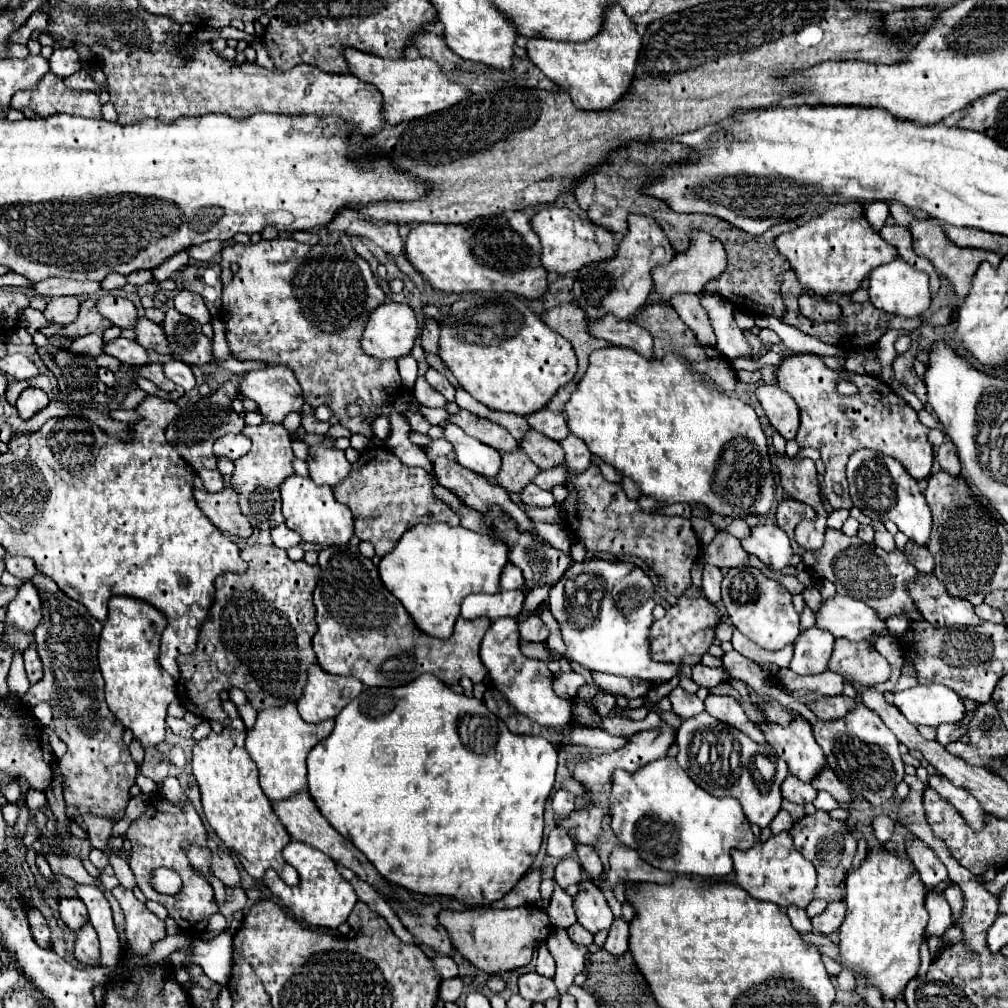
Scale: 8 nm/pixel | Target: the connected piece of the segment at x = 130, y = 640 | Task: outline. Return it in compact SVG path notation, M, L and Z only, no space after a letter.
M112 597L108 601L108 619L100 633L98 665L106 681L106 703L114 717L130 727L134 739L146 749L164 741L166 707L176 699L176 681L160 669L158 647L166 617L152 605L130 597Z

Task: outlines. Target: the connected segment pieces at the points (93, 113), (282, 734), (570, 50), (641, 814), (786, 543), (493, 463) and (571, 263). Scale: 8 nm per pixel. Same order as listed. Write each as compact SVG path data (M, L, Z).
M48 73L38 89L34 91L18 91L12 97L14 109L30 107L40 117L50 117L56 113L68 113L68 115L80 115L80 117L92 117L100 119L100 101L96 93L88 91L70 91L64 87L62 79L54 73Z
M288 703L280 709L264 709L258 713L256 725L252 731L248 731L246 737L246 749L260 769L262 791L272 803L306 789L306 755L316 743L326 739L332 733L332 729L334 719L326 719L320 723L306 723L300 717L294 703Z
M614 3L608 7L608 11L604 11L604 25L592 41L560 43L550 39L530 39L526 51L530 61L552 83L570 93L576 107L598 111L614 105L630 89L640 51L640 35L636 33L636 25L630 21L624 9Z
M672 757L656 759L636 773L618 769L612 777L610 817L610 827L622 845L634 849L652 867L670 873L726 877L732 867L730 851L746 851L756 843L740 801L710 795Z
M764 519L752 527L750 535L742 539L742 545L750 555L756 555L774 571L782 571L782 567L786 567L794 555L788 535L770 519Z
M444 423L442 425L444 433L446 433L446 439L454 445L454 451L456 451L456 461L478 473L478 475L484 475L484 477L496 477L498 471L500 471L500 453L480 441L476 441L474 437L468 437L460 427L452 425L452 423Z
M548 205L544 209L540 209L534 217L532 217L532 227L540 237L542 243L542 265L546 271L556 271L556 273L568 273L568 271L578 271L588 263L600 263L600 261L608 261L616 255L616 243L614 243L614 235L600 227L594 225L594 237L582 237L578 233L576 221L572 217L572 211L564 209L564 207L556 207L556 205Z

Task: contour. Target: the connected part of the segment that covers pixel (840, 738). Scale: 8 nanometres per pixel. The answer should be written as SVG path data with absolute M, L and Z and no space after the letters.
M860 703L852 709L852 713L848 713L848 717L836 721L814 719L812 727L816 743L822 747L828 765L840 781L844 781L874 807L894 797L896 785L904 777L904 763L900 759L896 735L884 725L884 721L880 721L878 713L872 713L872 709Z

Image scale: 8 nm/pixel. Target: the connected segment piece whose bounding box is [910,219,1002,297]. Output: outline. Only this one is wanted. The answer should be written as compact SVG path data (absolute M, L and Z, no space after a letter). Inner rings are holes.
M924 219L924 221L912 221L910 223L910 231L914 237L914 251L918 255L924 255L932 261L932 265L936 267L936 271L940 271L956 289L956 293L960 297L966 297L970 293L972 287L972 277L978 269L978 265L982 261L988 261L990 265L998 265L1000 263L1000 255L996 253L988 253L988 251L980 251L980 249L960 249L958 245L952 245L952 241L948 241L948 237L944 237L944 229L940 223L936 223L936 219Z

